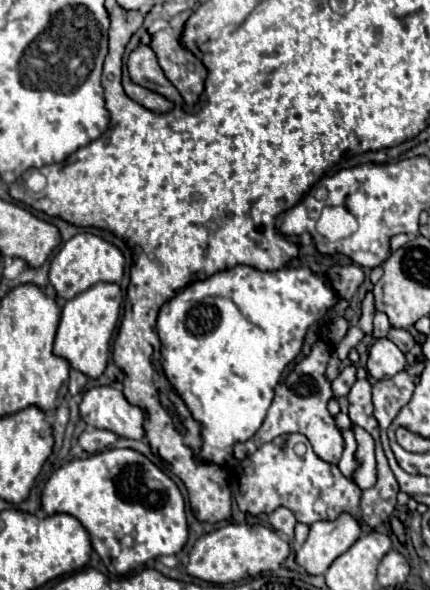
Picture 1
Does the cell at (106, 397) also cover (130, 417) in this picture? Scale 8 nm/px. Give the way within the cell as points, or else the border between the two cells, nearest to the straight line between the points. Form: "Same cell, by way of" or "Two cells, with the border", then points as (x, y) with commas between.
Same cell, by way of (114, 393)

